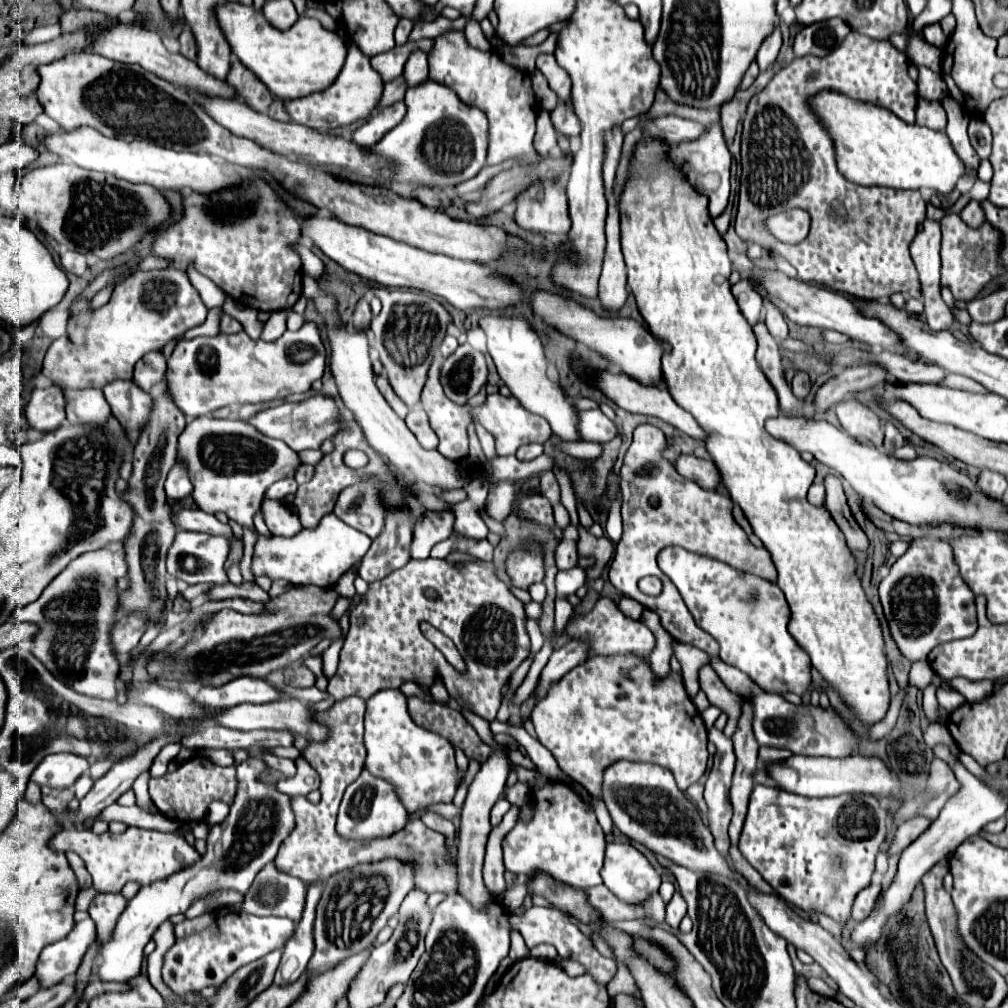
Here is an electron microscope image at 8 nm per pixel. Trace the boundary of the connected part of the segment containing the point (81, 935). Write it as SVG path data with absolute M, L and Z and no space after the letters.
M88 916L82 922L76 922L72 932L64 940L48 944L48 948L42 950L36 964L36 972L34 972L42 988L60 984L64 978L76 974L94 938L96 938L96 924Z

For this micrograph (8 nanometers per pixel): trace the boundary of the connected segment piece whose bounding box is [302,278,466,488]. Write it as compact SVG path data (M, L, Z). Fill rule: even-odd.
M304 278L304 296L314 302L316 312L320 314L324 328L328 332L330 340L330 372L336 380L340 398L344 406L354 414L356 422L366 434L368 444L380 452L392 466L396 466L402 474L414 478L418 484L428 484L428 486L442 486L442 488L460 488L466 482L464 476L464 466L454 464L446 460L438 450L424 450L416 436L408 430L406 422L394 414L394 410L388 406L384 396L378 392L376 382L374 382L374 372L372 364L368 358L368 336L364 330L354 330L354 326L346 326L344 320L340 318L338 312L338 300L334 294L326 292L320 288L320 284L312 278Z

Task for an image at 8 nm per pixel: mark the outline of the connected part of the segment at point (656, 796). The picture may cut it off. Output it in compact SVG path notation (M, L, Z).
M616 762L604 772L604 804L622 834L648 850L670 858L686 868L712 868L724 872L724 860L712 844L712 834L702 822L696 804L678 790L672 774L654 764Z

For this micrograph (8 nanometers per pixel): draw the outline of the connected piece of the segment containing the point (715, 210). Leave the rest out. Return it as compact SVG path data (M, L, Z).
M718 122L708 124L700 138L686 140L686 142L680 142L678 146L672 146L668 150L668 160L674 162L682 170L686 182L694 190L698 190L702 196L706 196L710 200L708 202L710 216L712 218L720 216L724 212L726 204L728 204L728 194L730 194L728 178L730 178L730 162L732 162L732 154L728 152L728 146L726 146L726 142L722 138L720 124Z

